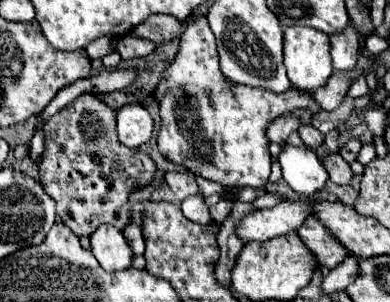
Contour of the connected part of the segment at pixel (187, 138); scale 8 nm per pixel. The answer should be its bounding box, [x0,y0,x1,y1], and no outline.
[155,17,319,189]

